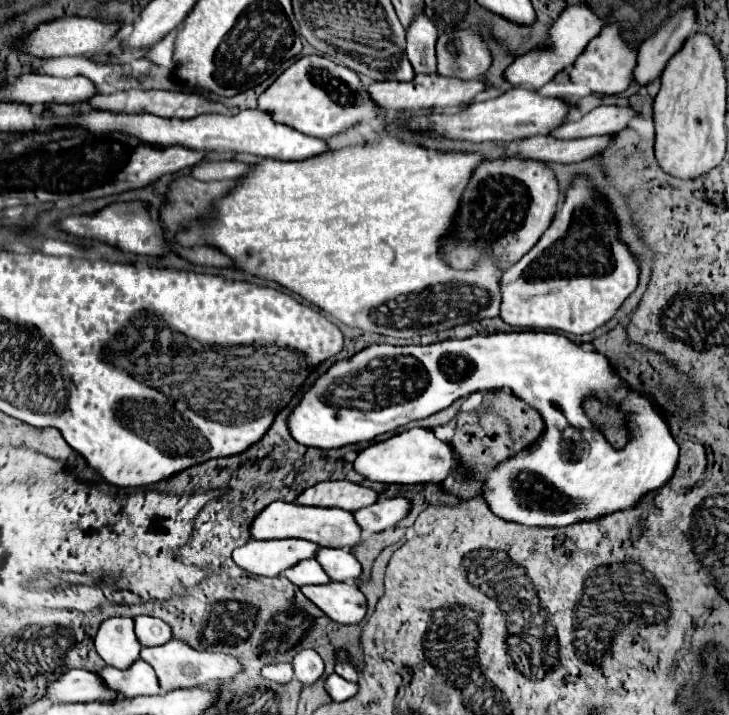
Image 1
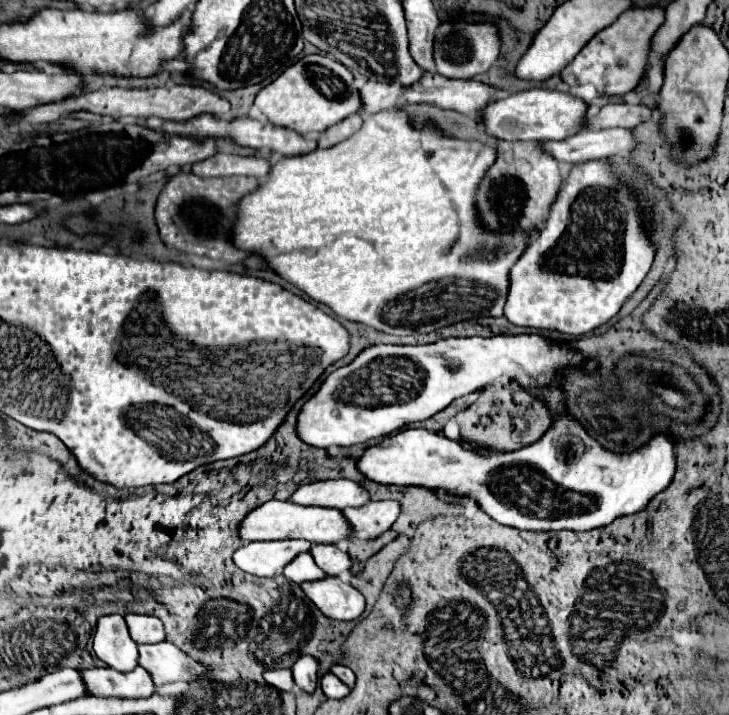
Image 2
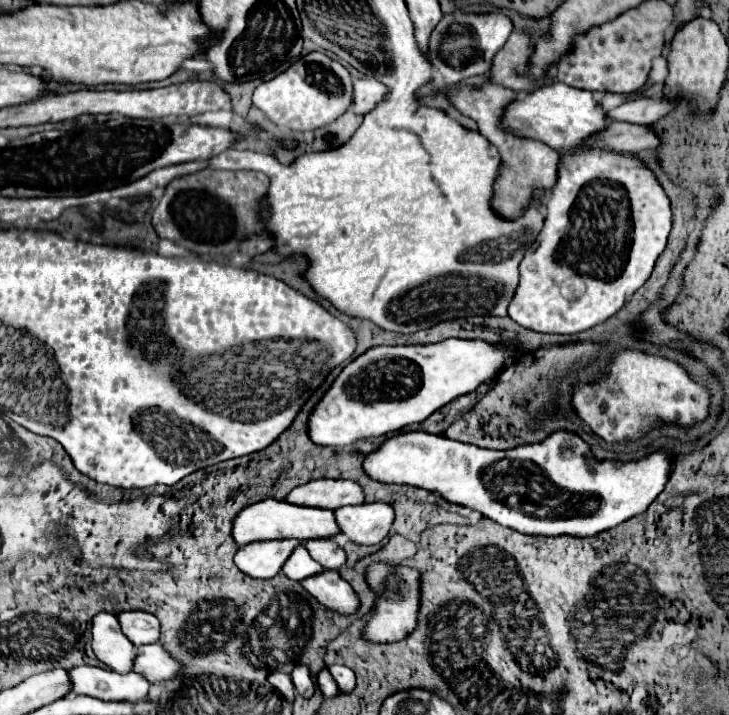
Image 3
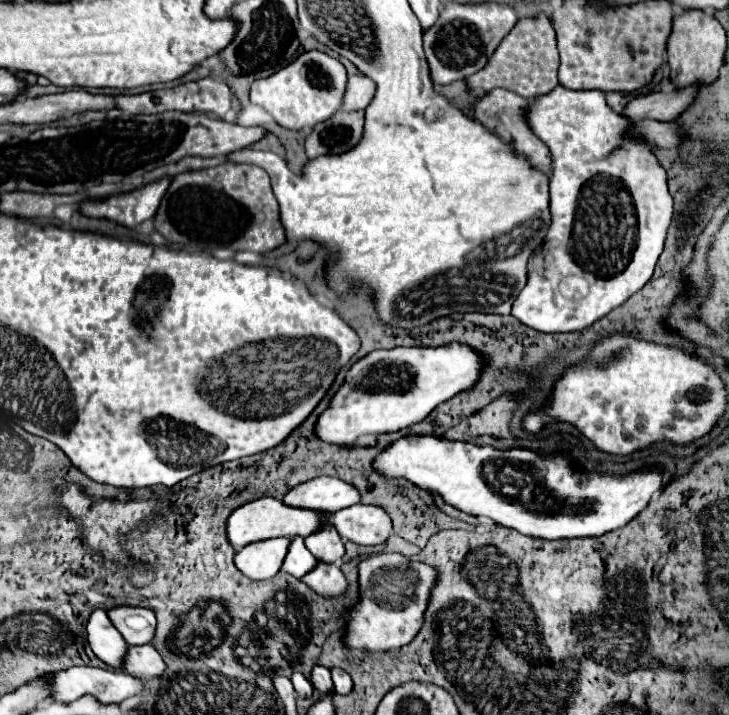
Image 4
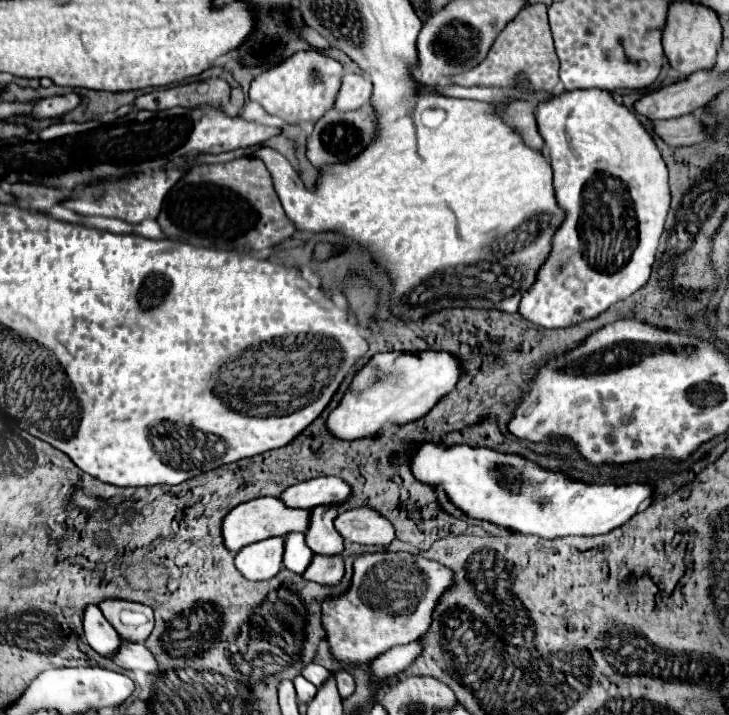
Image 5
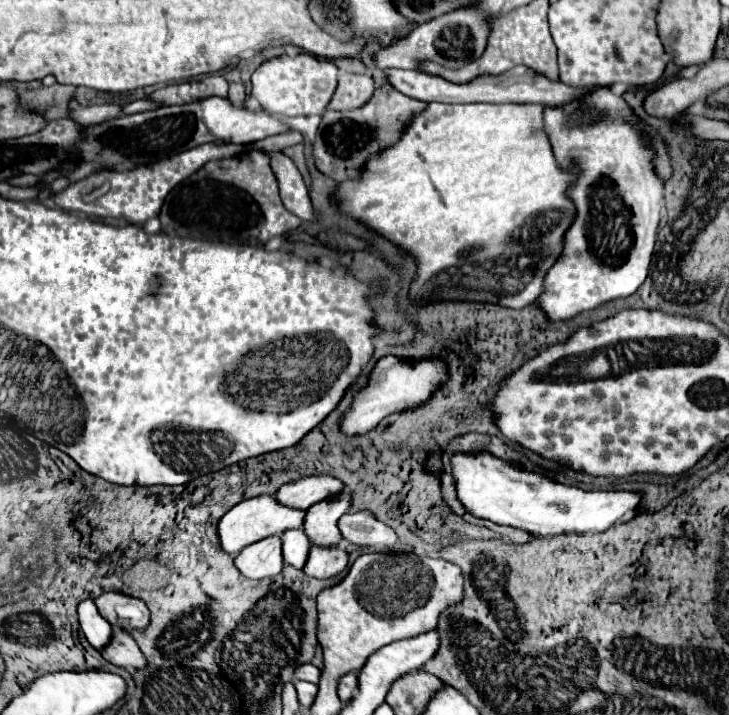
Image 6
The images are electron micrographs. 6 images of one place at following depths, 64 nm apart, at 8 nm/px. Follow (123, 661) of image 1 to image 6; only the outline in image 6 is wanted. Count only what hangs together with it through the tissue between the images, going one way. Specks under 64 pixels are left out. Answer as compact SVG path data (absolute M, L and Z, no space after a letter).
M82 600L78 604L78 622L80 628L86 636L86 640L96 648L104 648L104 644L108 644L108 638L112 636L112 626L108 624L108 620L104 620L104 616L100 616L94 600Z

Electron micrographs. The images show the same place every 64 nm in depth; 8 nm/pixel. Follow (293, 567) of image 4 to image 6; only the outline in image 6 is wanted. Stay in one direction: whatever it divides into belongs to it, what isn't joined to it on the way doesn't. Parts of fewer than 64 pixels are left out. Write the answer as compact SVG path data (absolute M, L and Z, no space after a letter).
M284 530L282 532L282 550L284 550L284 562L302 568L306 564L308 552L310 552L310 540L304 534L304 530Z

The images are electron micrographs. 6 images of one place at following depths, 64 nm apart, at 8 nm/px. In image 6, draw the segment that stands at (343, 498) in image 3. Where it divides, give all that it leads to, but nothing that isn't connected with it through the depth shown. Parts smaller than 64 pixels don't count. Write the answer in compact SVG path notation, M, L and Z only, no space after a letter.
M308 476L294 482L286 482L278 488L274 498L288 508L308 510L312 504L336 496L344 490L344 484L332 476Z

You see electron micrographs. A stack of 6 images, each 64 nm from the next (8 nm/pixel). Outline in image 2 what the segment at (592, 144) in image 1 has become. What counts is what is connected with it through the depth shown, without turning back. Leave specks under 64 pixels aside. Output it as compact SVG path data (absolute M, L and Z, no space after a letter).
M602 128L602 130L584 130L572 140L564 142L542 142L556 160L570 164L594 160L594 158L612 158L636 148L634 134L630 128Z

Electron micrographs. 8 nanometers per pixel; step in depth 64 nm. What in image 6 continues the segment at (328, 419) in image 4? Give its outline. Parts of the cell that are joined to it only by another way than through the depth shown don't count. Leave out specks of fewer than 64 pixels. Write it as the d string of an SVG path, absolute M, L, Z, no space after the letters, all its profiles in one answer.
M384 356L374 366L366 392L360 392L354 398L352 408L346 412L342 420L342 432L354 436L376 428L382 418L412 408L412 404L420 404L420 400L426 400L426 396L432 394L432 388L436 388L440 380L444 380L444 368L440 368L440 364L432 364L432 360L420 360L420 364L408 364L406 360L400 360L396 356Z

